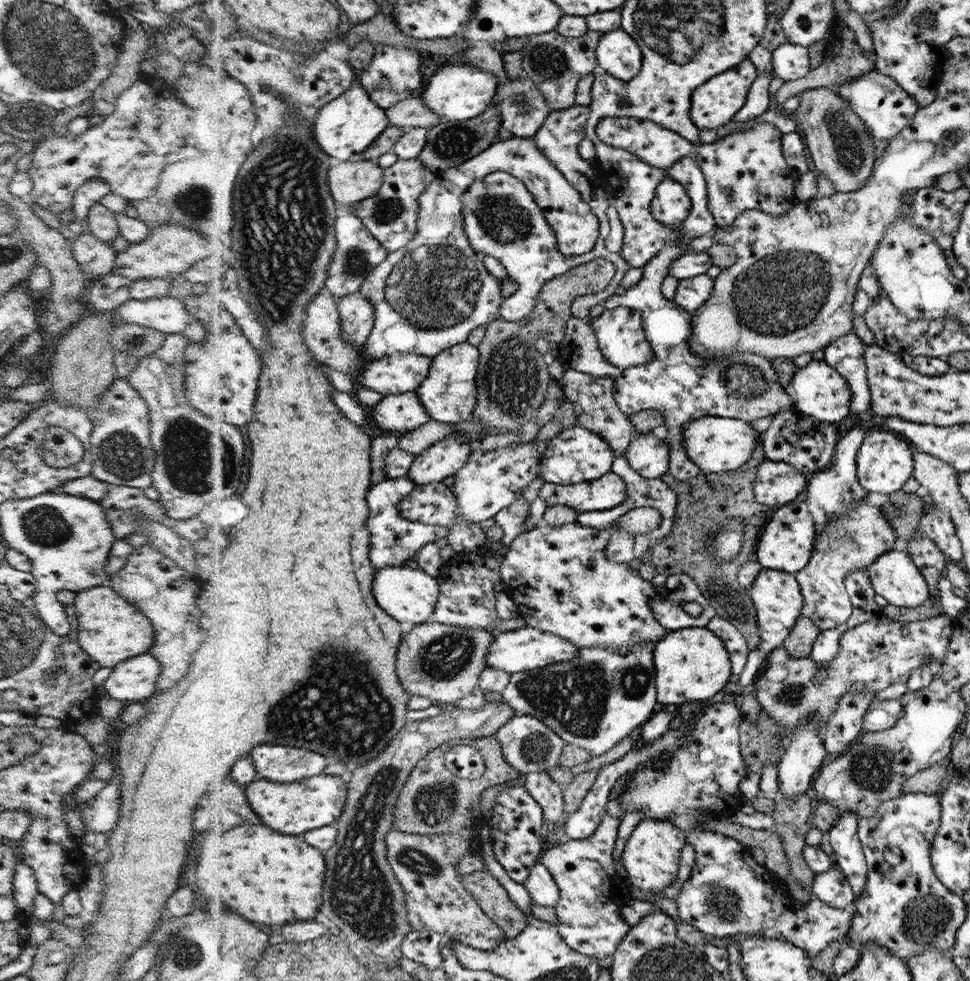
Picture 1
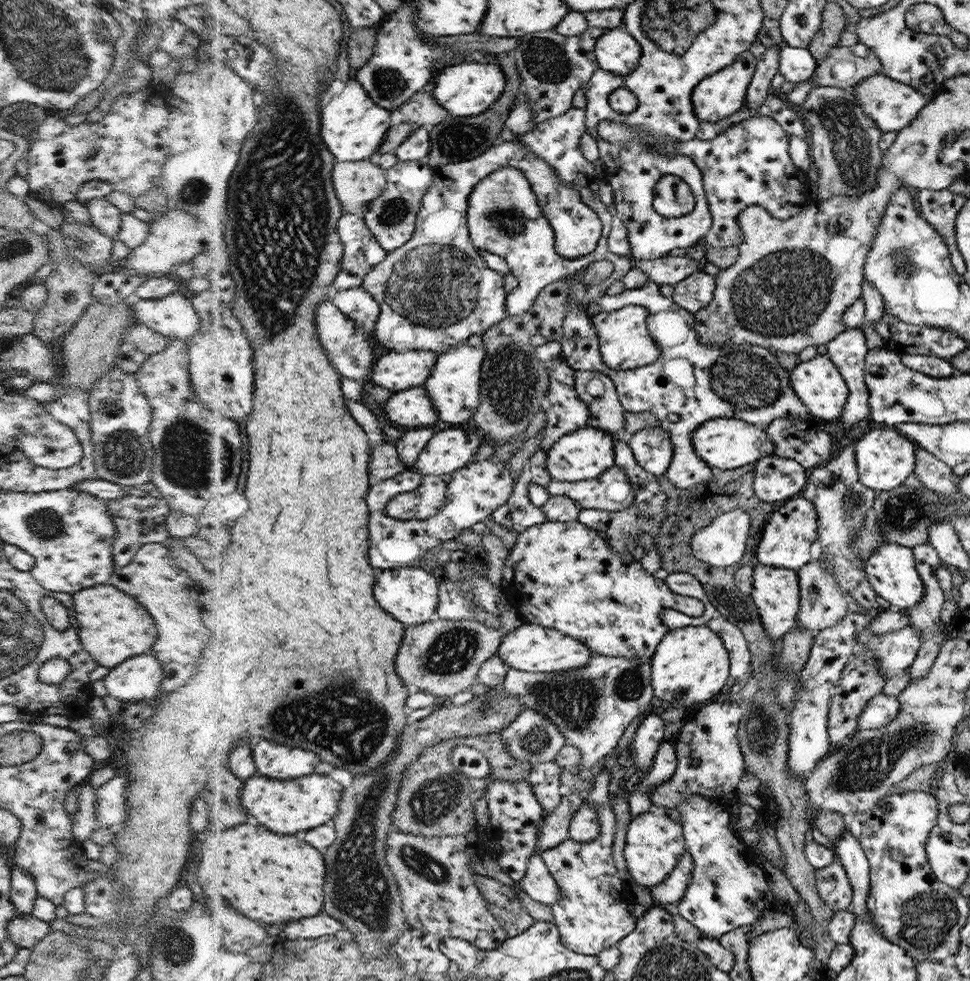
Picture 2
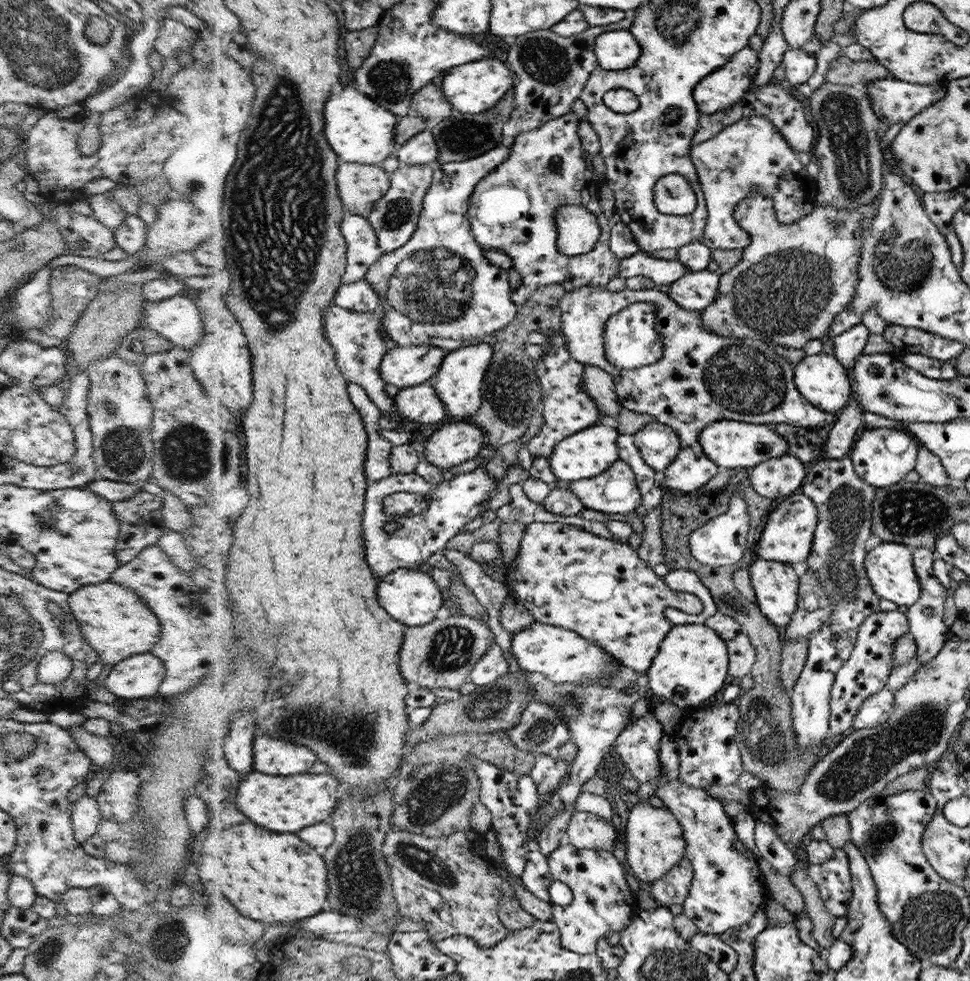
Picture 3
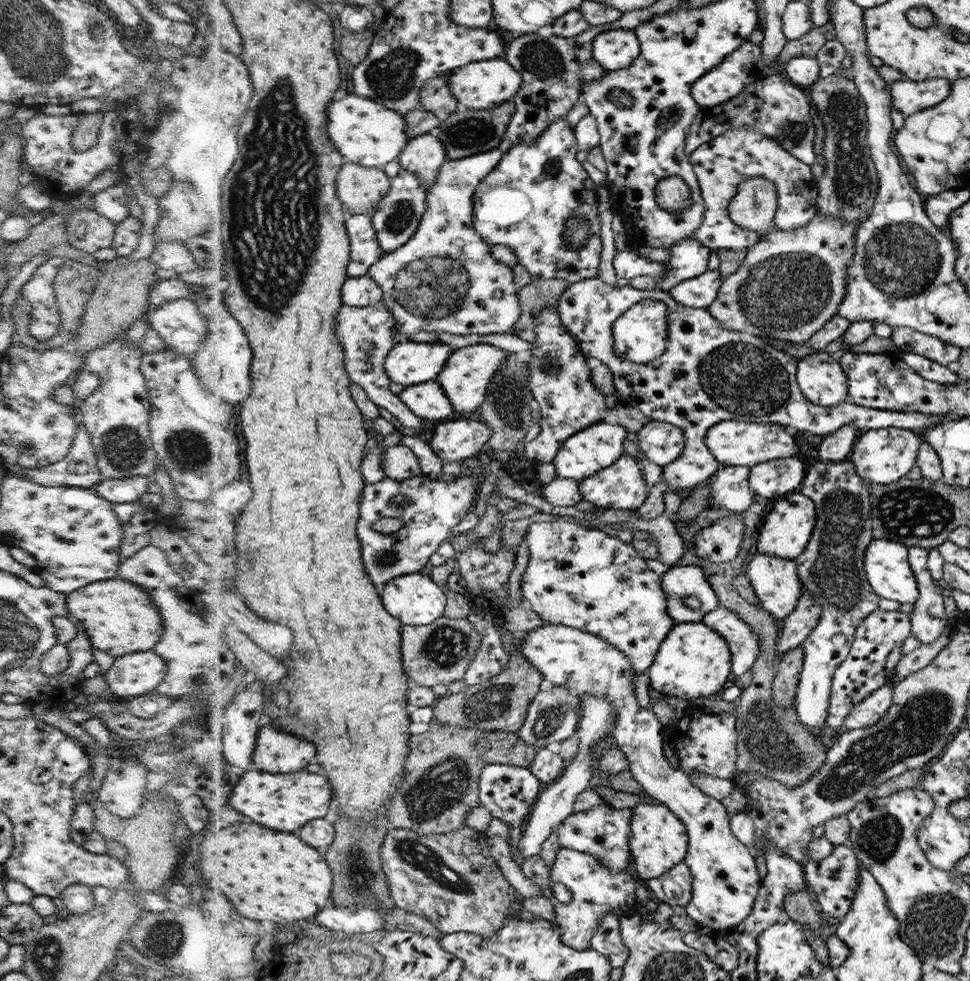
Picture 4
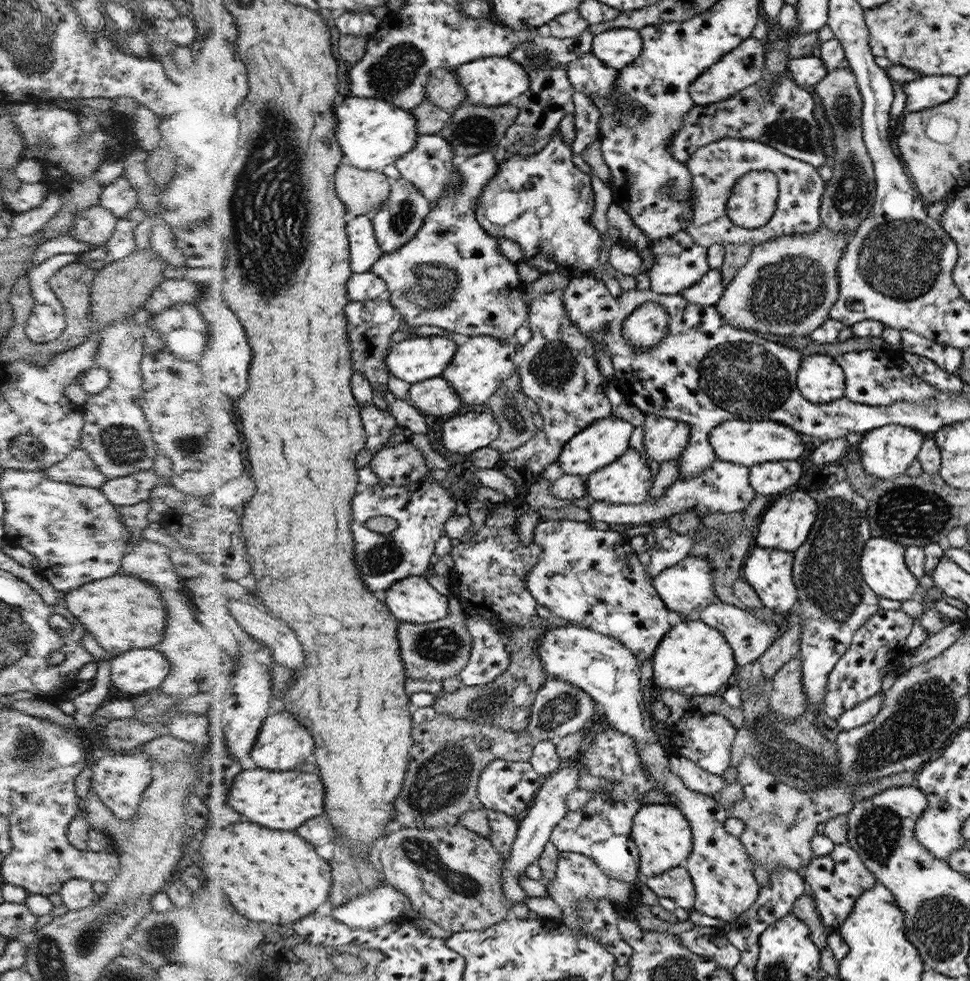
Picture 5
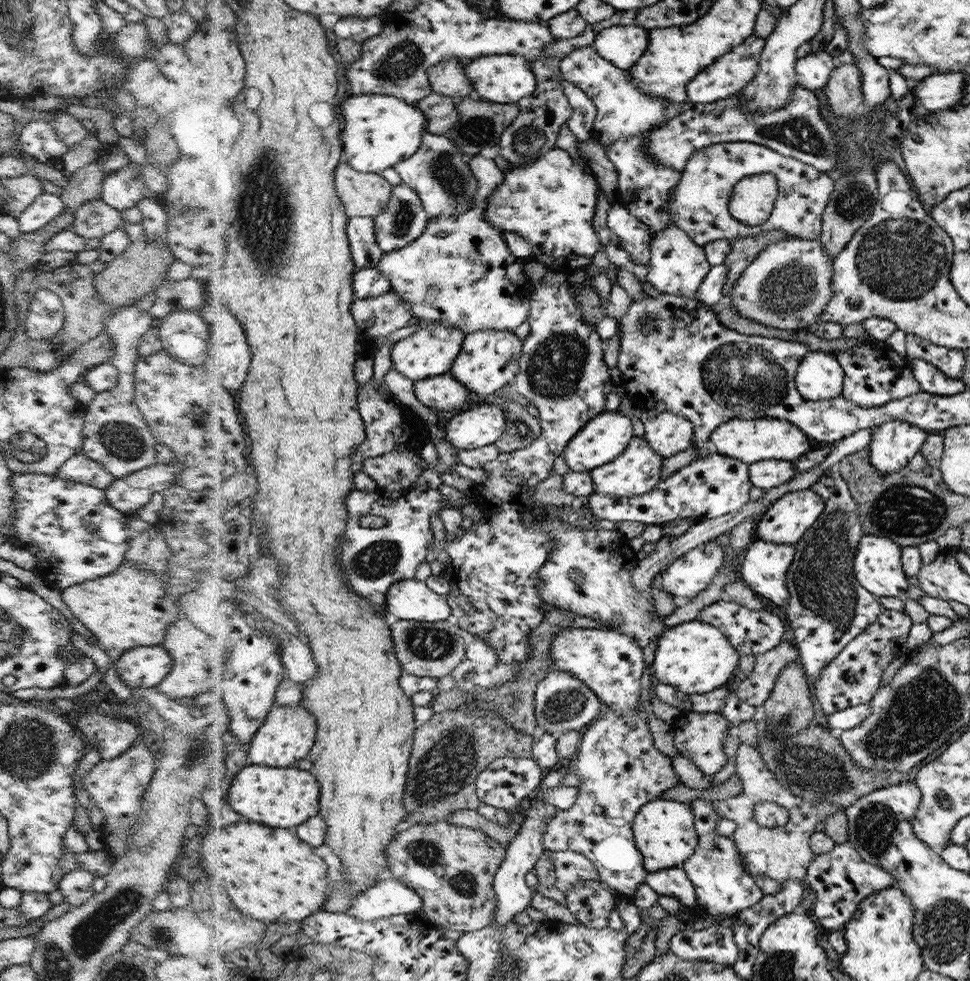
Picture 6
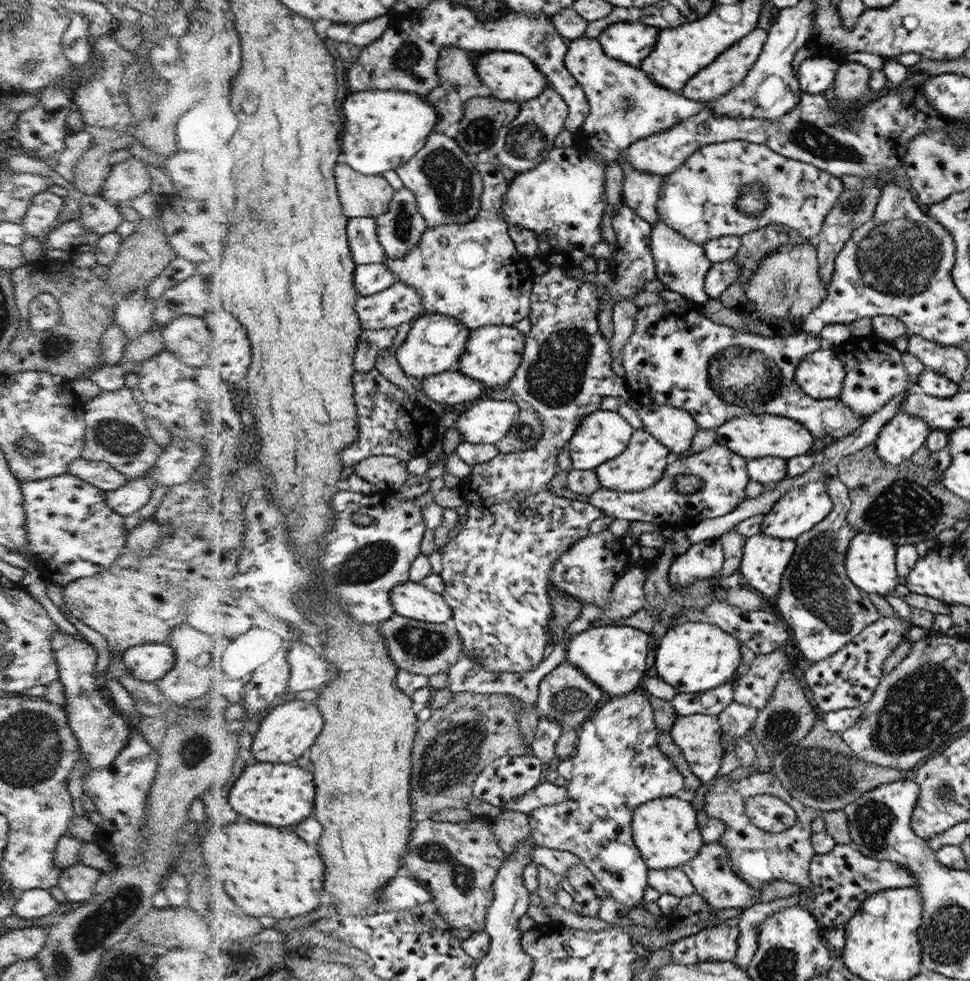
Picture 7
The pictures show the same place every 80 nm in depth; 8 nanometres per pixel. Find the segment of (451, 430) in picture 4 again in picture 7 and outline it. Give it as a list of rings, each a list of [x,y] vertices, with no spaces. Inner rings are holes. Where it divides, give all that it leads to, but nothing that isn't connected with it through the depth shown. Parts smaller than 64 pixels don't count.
[[[482,399],[458,416],[456,427],[463,442],[495,445],[510,432],[519,410],[515,402]]]

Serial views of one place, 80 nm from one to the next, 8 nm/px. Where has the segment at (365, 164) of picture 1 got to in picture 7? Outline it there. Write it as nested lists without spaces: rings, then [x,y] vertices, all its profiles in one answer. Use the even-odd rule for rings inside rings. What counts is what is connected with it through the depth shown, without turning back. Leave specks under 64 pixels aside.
[[[341,162],[337,166],[337,178],[348,217],[379,219],[392,210],[397,190],[384,175],[367,175]]]

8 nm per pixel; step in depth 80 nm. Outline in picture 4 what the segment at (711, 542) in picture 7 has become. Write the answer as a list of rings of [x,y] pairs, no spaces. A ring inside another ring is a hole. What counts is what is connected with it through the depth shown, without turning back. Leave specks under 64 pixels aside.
[[[674,565],[662,577],[664,594],[667,594],[667,613],[676,623],[696,622],[719,606],[718,598],[706,579],[704,569],[695,565]],[[684,598],[698,598],[700,608],[692,610],[684,605]]]

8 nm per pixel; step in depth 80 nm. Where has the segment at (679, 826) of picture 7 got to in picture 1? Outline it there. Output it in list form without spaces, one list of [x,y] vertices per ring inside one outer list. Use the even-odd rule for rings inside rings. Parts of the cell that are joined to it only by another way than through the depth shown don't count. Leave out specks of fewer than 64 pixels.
[[[647,818],[640,821],[632,831],[621,857],[629,882],[650,892],[664,890],[674,884],[679,876],[682,850],[686,846],[686,833],[669,820]]]

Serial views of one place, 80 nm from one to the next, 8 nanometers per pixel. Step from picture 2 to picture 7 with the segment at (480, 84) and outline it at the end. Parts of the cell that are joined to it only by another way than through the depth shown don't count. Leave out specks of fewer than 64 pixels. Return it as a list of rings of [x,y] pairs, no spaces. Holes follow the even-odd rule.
[[[494,51],[480,56],[475,63],[478,79],[484,87],[490,89],[490,95],[500,101],[531,101],[540,97],[544,90],[548,90],[547,76],[538,69],[538,66],[527,55],[512,51]]]

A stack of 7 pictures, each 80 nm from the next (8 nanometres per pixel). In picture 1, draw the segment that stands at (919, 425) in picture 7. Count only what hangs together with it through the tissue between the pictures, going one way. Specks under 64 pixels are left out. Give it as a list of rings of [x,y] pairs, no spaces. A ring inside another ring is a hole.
[[[868,432],[867,438],[859,448],[858,479],[859,482],[872,492],[892,494],[903,489],[904,483],[913,476],[915,460],[912,460],[912,448],[902,436],[890,432]]]

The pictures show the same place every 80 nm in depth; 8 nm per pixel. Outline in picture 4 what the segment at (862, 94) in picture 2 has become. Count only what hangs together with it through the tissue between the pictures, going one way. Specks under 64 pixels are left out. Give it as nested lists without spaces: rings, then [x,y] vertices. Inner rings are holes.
[[[944,78],[928,81],[902,80],[888,85],[892,107],[904,117],[912,117],[922,110],[946,101],[952,94],[952,81]]]

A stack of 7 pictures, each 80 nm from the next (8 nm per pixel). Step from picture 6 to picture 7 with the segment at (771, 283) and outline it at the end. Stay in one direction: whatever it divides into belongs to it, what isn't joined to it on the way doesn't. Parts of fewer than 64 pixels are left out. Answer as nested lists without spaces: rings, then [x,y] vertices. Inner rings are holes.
[[[792,242],[779,246],[765,256],[744,287],[745,296],[758,312],[786,319],[797,326],[827,298],[822,272],[819,270],[818,250],[810,243]]]

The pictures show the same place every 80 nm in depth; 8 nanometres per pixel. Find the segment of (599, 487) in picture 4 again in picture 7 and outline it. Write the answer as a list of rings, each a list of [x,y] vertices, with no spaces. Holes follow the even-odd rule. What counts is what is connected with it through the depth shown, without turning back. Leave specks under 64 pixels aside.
[[[639,428],[632,433],[630,444],[622,454],[611,461],[604,462],[593,471],[597,474],[601,488],[638,492],[646,490],[660,480],[662,472],[664,472],[664,468],[671,461],[671,458],[672,453],[667,446],[659,442],[659,439],[656,439],[650,431]]]

